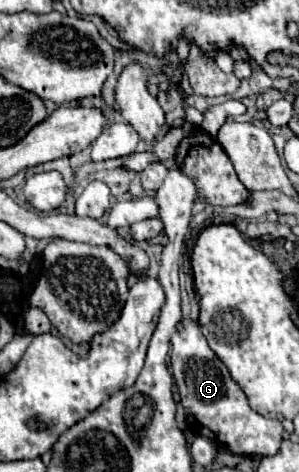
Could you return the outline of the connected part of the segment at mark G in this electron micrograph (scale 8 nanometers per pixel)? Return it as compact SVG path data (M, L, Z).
M184 318L176 334L172 336L172 356L170 356L172 376L176 380L180 402L186 412L188 426L210 440L226 444L232 454L242 456L274 456L280 450L282 442L282 422L260 416L248 406L248 400L230 378L226 366L210 350L204 334L200 332L198 322Z

